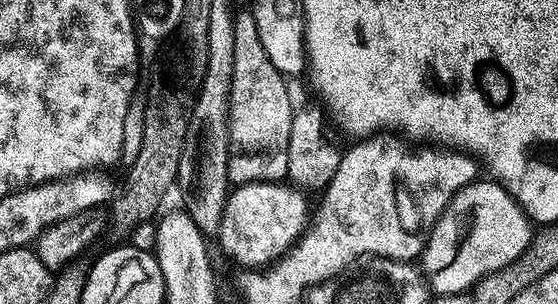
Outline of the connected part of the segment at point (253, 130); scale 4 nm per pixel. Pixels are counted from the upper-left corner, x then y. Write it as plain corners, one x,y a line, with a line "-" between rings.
235,43
235,77
231,81
229,102
229,181
230,184
274,183
288,176
288,141
295,104
289,96
286,76
271,65
267,49
260,43

